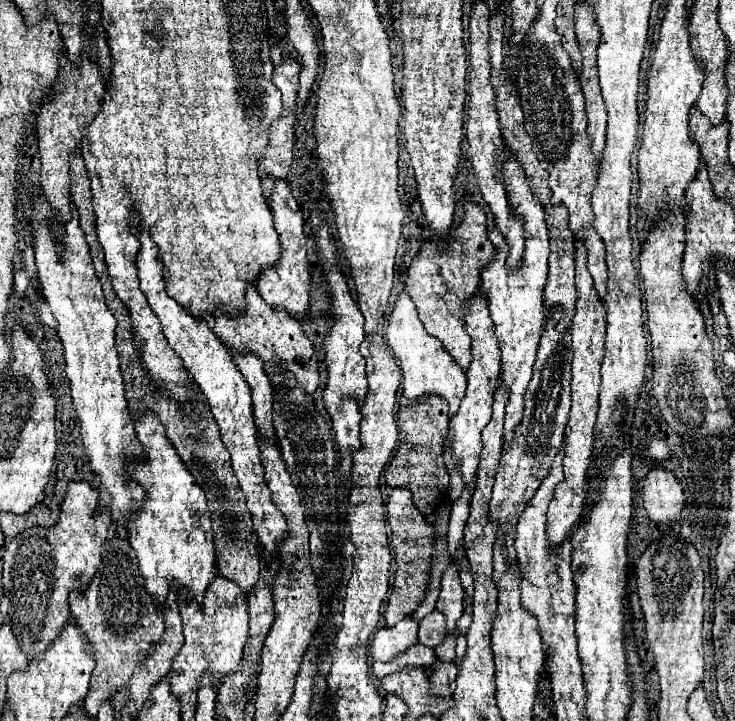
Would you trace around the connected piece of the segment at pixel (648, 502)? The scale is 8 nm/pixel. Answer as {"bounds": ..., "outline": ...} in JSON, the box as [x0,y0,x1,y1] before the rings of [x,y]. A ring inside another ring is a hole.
{"bounds":[643,466,686,524],"outline":[[[653,466],[643,480],[645,510],[653,522],[669,524],[681,510],[686,498],[679,480],[673,472]]]}

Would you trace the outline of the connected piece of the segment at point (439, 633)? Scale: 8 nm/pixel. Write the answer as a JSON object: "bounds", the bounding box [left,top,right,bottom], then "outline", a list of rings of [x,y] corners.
{"bounds":[419,610,447,648],"outline":[[[435,610],[431,614],[427,614],[421,622],[419,622],[419,642],[429,646],[429,648],[437,648],[445,636],[447,636],[447,626],[445,626],[445,616]]]}

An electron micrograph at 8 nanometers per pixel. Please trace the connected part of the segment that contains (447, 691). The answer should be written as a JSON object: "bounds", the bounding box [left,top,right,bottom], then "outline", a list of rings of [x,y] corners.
{"bounds":[427,660,457,698],"outline":[[[437,660],[433,666],[427,668],[429,676],[429,686],[431,694],[439,698],[451,698],[455,692],[455,678],[457,678],[457,668],[453,662],[441,662]]]}

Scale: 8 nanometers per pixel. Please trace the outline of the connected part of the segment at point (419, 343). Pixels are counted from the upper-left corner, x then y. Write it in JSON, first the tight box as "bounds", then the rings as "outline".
{"bounds":[385,292,467,416],"outline":[[[407,292],[399,294],[399,300],[395,302],[393,312],[389,316],[389,326],[385,336],[387,336],[387,344],[391,346],[393,354],[399,360],[399,368],[403,376],[403,396],[409,400],[415,400],[425,394],[443,396],[449,402],[449,416],[453,416],[467,388],[465,372],[461,366],[457,366],[455,358],[443,348],[443,344],[425,332],[421,320],[417,318],[417,308],[413,300],[407,296]]]}

